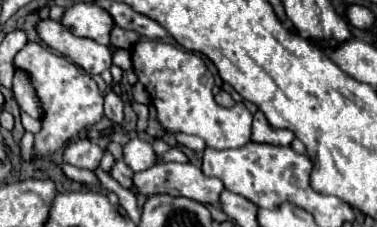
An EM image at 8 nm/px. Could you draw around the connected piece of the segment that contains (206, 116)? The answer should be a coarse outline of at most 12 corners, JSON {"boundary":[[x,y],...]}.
{"boundary":[[140,41],[131,58],[164,131],[250,141],[244,103],[214,101],[198,55]]}

